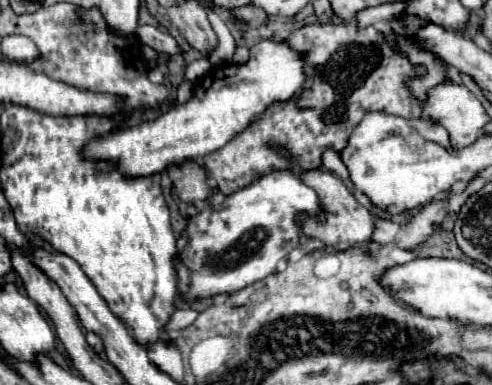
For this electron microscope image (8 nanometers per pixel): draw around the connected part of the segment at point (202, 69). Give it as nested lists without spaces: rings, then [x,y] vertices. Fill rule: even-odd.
[[[208,59],[196,60],[192,63],[194,64],[190,64],[187,69],[187,80],[192,82],[201,79],[202,76],[204,77],[212,69]]]

